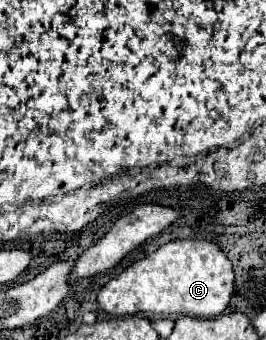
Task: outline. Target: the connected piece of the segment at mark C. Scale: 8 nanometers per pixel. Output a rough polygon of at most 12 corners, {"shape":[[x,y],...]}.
{"shape":[[173,240],[109,280],[115,316],[219,316],[229,258],[209,240]]}

